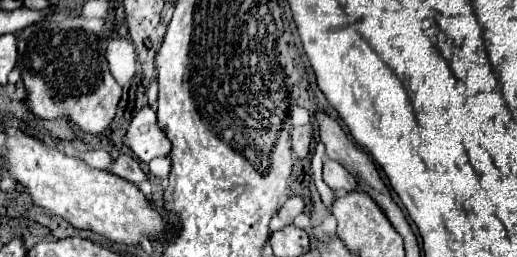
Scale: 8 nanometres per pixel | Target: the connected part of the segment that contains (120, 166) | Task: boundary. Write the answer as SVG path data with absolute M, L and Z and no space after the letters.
M120 154L120 156L114 160L114 164L112 164L110 170L112 170L116 176L120 176L120 178L132 182L132 184L140 184L140 182L146 180L146 174L142 172L140 164L138 164L132 156Z

